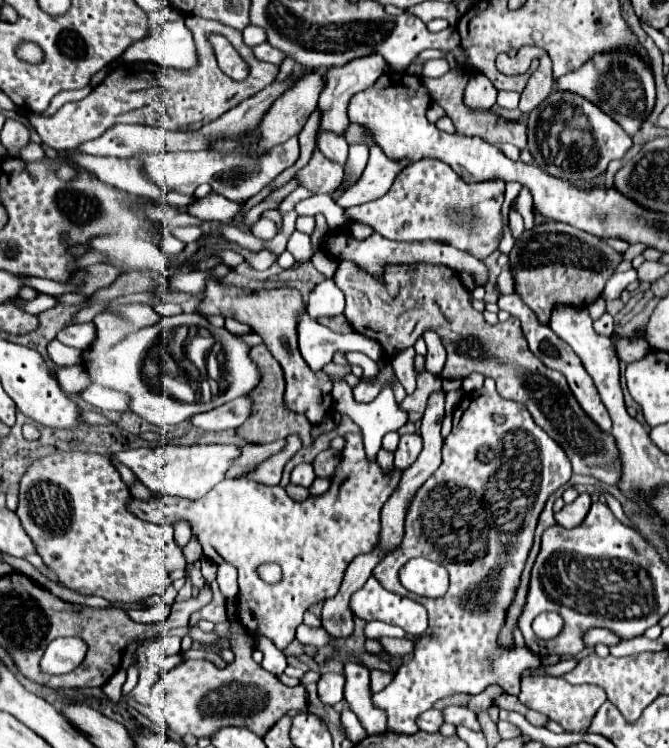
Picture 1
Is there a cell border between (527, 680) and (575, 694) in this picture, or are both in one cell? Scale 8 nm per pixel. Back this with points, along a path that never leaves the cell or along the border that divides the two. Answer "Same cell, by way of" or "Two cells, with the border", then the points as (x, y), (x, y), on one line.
Same cell, by way of (549, 692)

